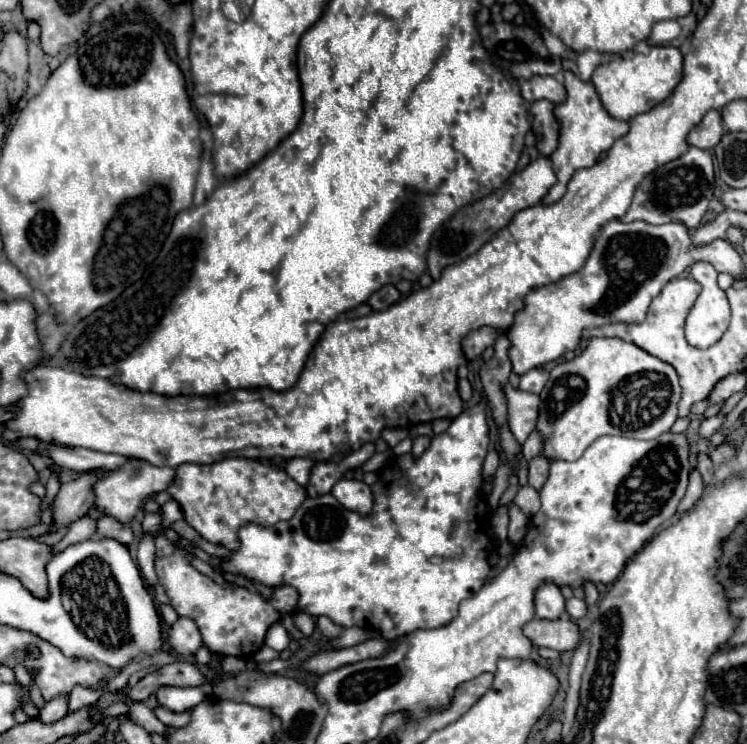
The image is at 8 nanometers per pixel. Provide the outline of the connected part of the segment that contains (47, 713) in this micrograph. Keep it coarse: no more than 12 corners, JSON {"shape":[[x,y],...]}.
{"shape":[[55,697],[39,713],[41,723],[57,723],[67,713],[67,697]]}

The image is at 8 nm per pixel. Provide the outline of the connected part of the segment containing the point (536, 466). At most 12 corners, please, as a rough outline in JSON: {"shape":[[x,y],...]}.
{"shape":[[537,455],[529,463],[529,485],[541,491],[549,463]]}

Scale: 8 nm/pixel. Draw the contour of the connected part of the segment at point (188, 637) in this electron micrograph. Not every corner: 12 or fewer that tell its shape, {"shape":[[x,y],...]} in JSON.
{"shape":[[179,617],[169,643],[179,655],[195,655],[203,645],[199,627]]}

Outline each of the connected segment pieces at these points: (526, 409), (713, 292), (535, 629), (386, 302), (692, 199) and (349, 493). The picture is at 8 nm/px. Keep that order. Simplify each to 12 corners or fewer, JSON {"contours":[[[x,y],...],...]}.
{"contours":[[[505,385],[509,429],[523,445],[535,429],[539,395]],[[695,263],[701,293],[689,311],[685,337],[707,349],[731,321],[727,295],[709,263]],[[569,617],[531,619],[523,627],[535,647],[571,651],[581,639]],[[383,285],[367,303],[373,311],[391,307],[401,293]],[[689,147],[643,177],[617,221],[699,227],[713,161]],[[341,479],[331,495],[343,507],[369,515],[375,505],[371,487]]]}

